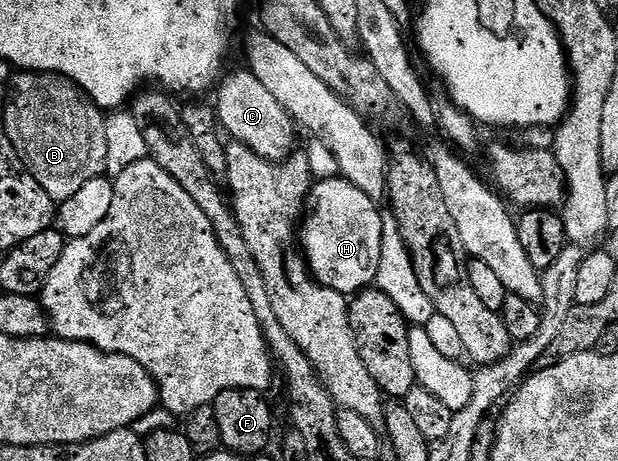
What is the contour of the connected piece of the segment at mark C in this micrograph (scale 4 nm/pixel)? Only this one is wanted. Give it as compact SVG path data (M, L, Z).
M241 66L237 72L229 71L226 79L215 89L214 111L219 127L232 135L231 139L245 144L254 154L273 162L283 162L297 151L296 132L298 125L292 115L258 82L258 78L247 67Z

